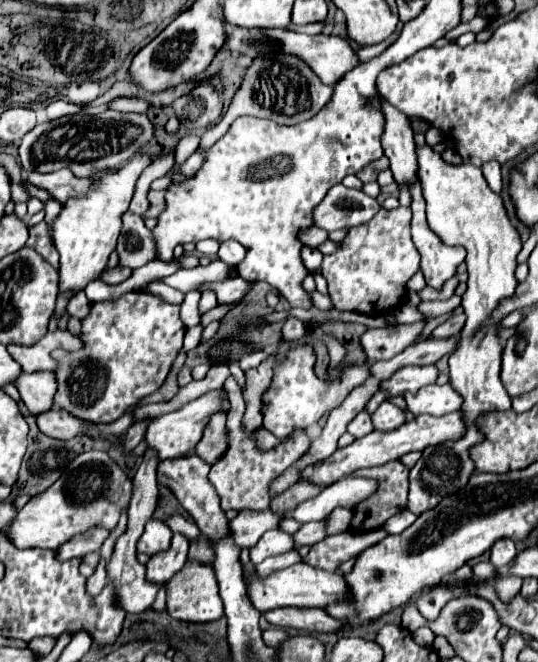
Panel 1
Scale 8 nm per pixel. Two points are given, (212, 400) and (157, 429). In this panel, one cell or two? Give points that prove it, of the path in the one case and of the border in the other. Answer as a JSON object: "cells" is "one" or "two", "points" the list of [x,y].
{"cells":"one","points":[[184,415]]}

